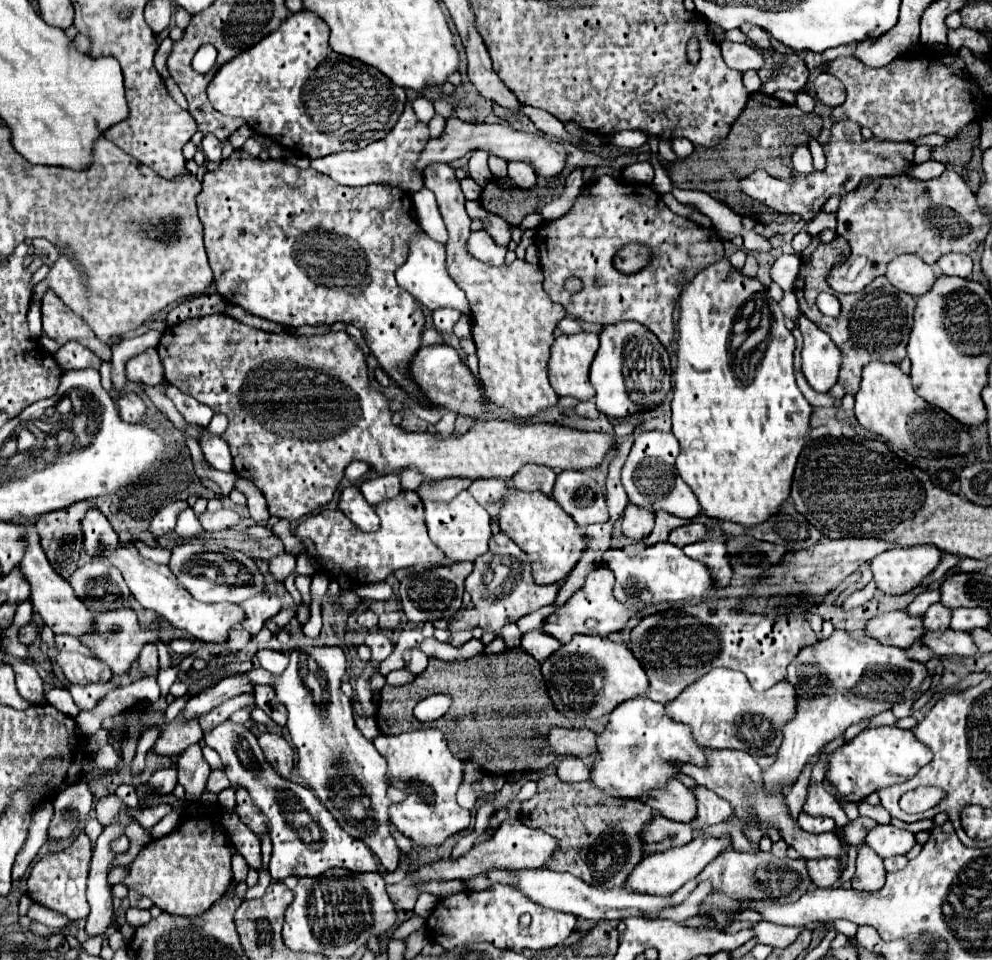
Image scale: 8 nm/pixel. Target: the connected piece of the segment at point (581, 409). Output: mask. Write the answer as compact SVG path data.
M589 400L589 402L579 402L577 408L575 408L575 412L577 412L579 416L585 416L585 418L597 418L597 416L601 414L601 412L597 410L597 406L595 406L593 400Z

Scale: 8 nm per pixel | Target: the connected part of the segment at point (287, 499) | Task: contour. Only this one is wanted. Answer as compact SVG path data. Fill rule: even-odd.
M211 314L169 326L163 332L157 350L169 384L201 404L207 404L213 412L229 418L229 428L223 438L231 448L235 474L243 478L245 470L265 496L271 516L285 520L299 520L331 502L345 468L353 460L367 462L379 474L411 468L435 480L449 476L511 480L511 476L529 462L553 470L599 468L611 448L615 448L615 440L609 434L583 432L549 422L517 424L509 420L481 420L475 422L465 436L451 434L445 440L439 440L437 434L405 432L391 422L387 398L369 386L365 356L345 332L329 332L323 336L299 336L289 332L269 334L245 326L225 314Z

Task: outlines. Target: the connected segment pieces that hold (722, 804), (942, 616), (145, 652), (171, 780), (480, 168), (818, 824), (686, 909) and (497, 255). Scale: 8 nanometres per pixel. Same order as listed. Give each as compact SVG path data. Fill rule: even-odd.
M701 786L701 788L695 788L695 796L699 800L699 820L701 822L691 824L693 832L703 832L705 824L721 824L725 822L725 818L731 818L733 808L723 798L719 798L715 792Z
M941 602L933 604L925 614L925 628L927 630L947 630L951 622L951 608L943 606Z
M155 642L146 643L139 654L141 676L155 676L159 672L158 650Z
M175 768L159 770L159 772L155 772L155 774L149 778L149 782L147 782L147 786L149 786L155 794L169 794L169 792L173 792L175 784L177 784L177 772L175 772Z
M473 152L471 160L469 160L469 172L471 172L471 178L479 184L479 186L485 186L489 180L493 180L493 174L487 166L487 152Z
M799 812L799 818L797 818L799 826L807 832L813 832L813 834L821 834L821 832L829 832L829 830L835 830L835 822L831 818L823 818L823 816L809 816L805 812Z
M710 882L700 883L687 897L684 903L673 908L666 908L655 915L649 915L649 919L671 919L682 923L686 919L698 915L699 904L703 901L705 894L712 890Z
M485 230L473 232L467 246L475 258L479 258L481 262L491 264L491 266L501 266L505 260L505 254L507 254L507 248L495 244L495 240Z

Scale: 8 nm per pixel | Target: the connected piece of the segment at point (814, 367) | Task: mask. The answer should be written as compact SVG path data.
M807 316L799 318L799 330L803 332L803 374L809 386L817 392L829 392L837 382L837 372L841 368L841 352L831 344L831 338L815 328Z

